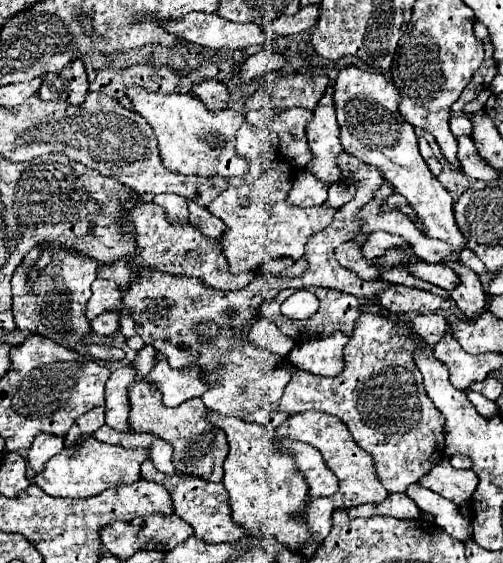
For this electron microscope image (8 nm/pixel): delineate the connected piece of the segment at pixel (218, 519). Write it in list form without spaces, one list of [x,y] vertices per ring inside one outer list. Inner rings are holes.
[[[151,459],[143,461],[141,473],[147,479],[153,479],[153,481],[161,483],[169,491],[169,495],[173,499],[175,513],[193,527],[197,539],[203,539],[203,541],[209,541],[209,543],[223,543],[223,541],[239,541],[239,539],[245,537],[245,529],[241,525],[237,525],[231,517],[231,507],[227,503],[229,495],[227,495],[223,483],[211,483],[211,481],[205,481],[201,477],[189,477],[189,475],[169,477],[169,475],[157,471],[155,465],[151,463]]]

